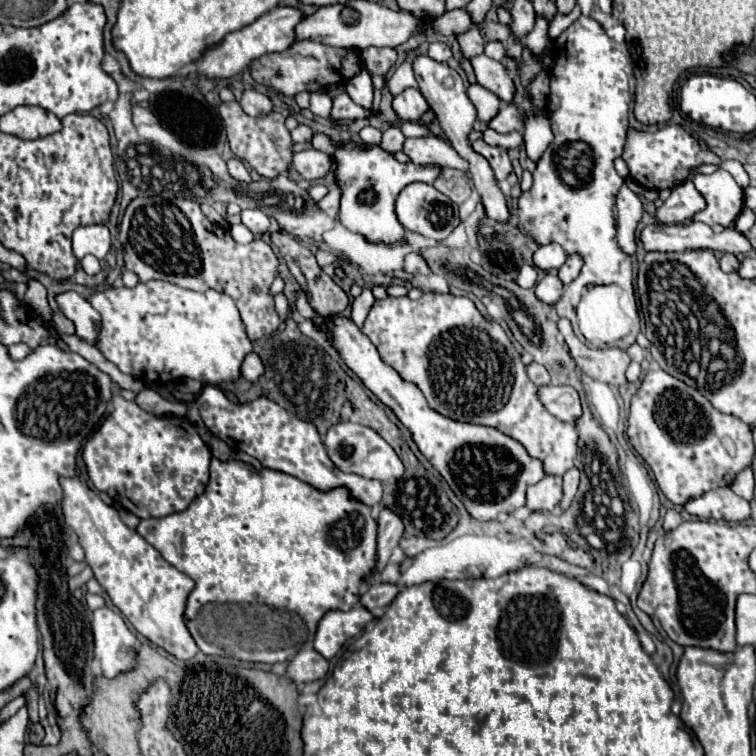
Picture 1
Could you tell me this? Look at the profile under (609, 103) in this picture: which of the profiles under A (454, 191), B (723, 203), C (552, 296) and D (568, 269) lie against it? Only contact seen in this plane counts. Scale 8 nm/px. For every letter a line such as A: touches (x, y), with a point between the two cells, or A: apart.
A: apart
B: apart
C: touches (561, 296)
D: touches (579, 270)

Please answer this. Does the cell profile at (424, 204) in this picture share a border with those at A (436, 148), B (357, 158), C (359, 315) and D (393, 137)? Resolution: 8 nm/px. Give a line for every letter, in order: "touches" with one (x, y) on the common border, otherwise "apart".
A: apart
B: touches (397, 196)
C: apart
D: apart

